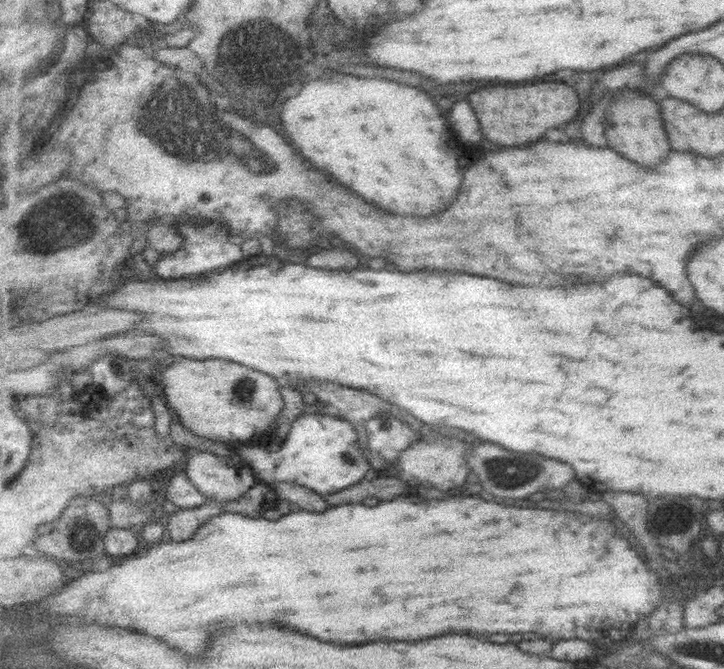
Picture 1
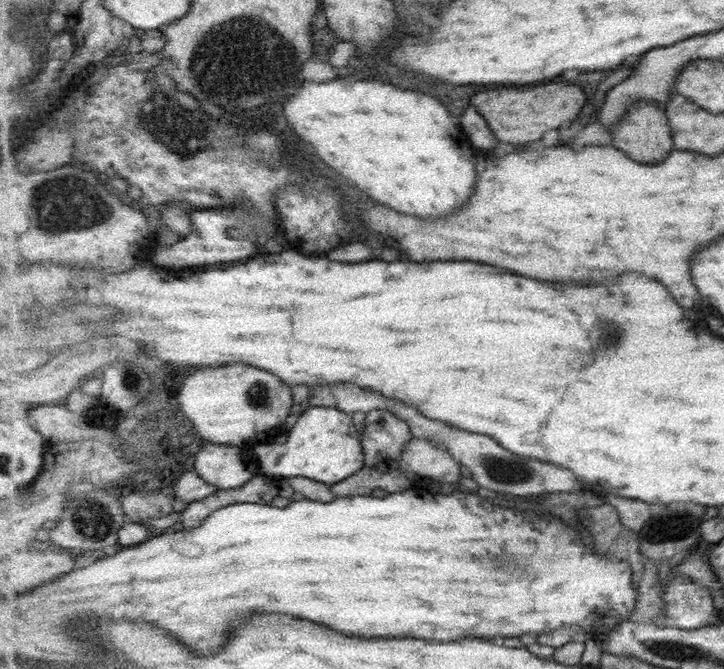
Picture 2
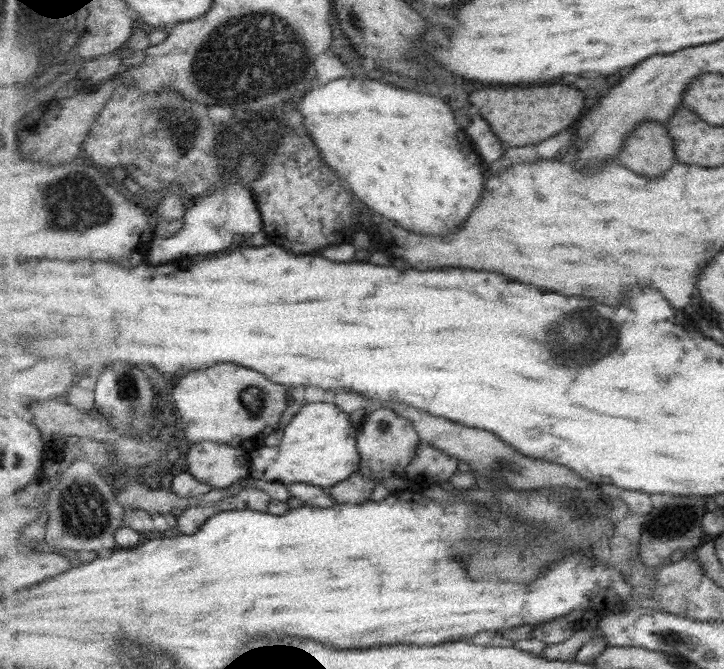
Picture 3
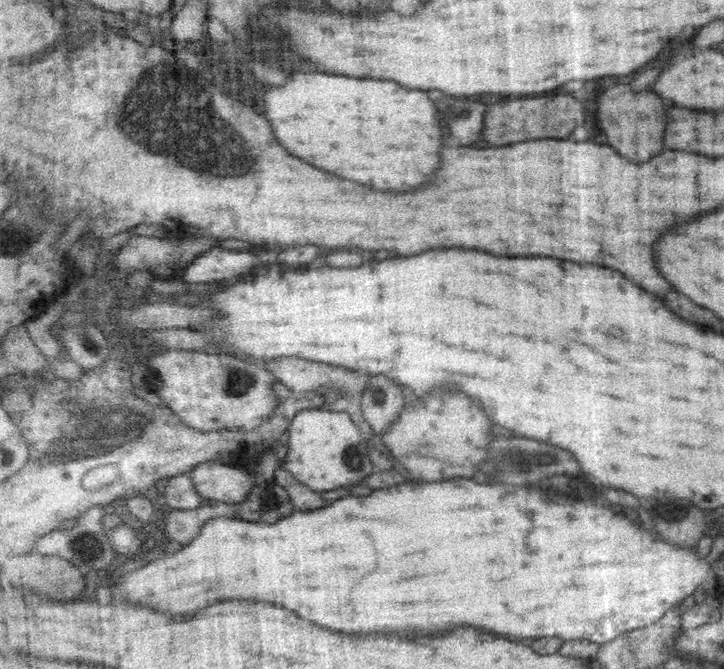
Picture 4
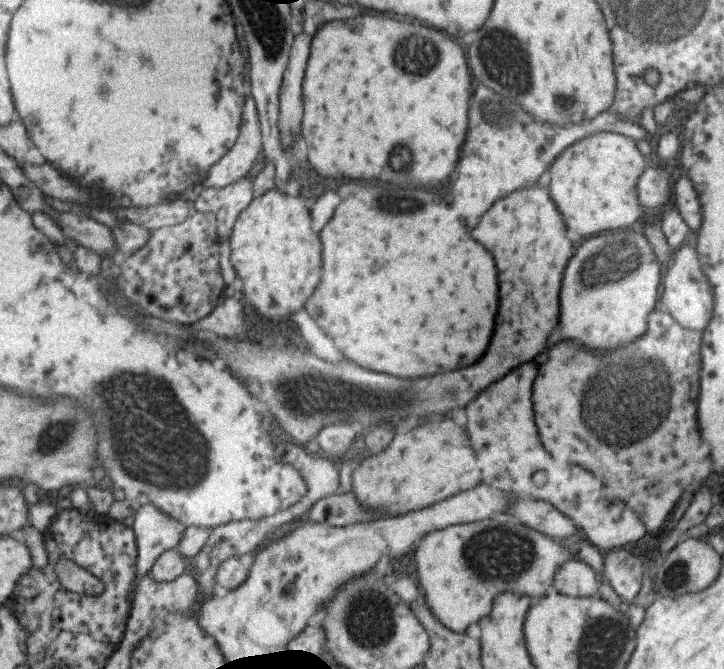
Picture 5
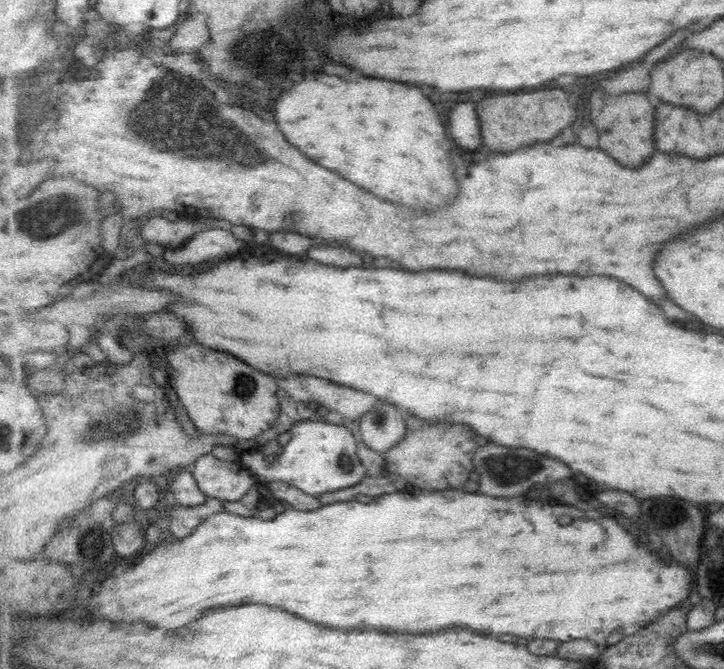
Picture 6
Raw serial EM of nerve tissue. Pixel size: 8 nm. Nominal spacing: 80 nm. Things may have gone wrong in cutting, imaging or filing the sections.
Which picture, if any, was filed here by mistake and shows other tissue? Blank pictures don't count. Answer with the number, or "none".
5

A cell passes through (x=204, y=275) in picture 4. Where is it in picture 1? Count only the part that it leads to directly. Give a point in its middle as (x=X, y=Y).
(x=208, y=248)

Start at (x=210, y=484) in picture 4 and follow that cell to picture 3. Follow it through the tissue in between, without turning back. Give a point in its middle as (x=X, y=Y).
(x=222, y=465)

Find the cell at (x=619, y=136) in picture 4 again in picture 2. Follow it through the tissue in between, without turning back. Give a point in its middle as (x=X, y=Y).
(x=645, y=134)

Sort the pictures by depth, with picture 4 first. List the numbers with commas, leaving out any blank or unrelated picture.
4, 6, 1, 2, 3

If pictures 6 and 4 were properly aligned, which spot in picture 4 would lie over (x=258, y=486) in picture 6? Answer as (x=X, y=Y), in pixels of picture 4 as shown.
(x=262, y=482)

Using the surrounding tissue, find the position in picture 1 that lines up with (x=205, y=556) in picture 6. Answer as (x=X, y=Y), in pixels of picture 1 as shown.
(x=208, y=565)

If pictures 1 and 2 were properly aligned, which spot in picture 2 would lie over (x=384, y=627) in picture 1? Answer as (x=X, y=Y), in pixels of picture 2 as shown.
(x=405, y=623)

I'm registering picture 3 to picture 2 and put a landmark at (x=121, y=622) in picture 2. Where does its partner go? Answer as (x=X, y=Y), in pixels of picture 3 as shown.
(x=120, y=629)

